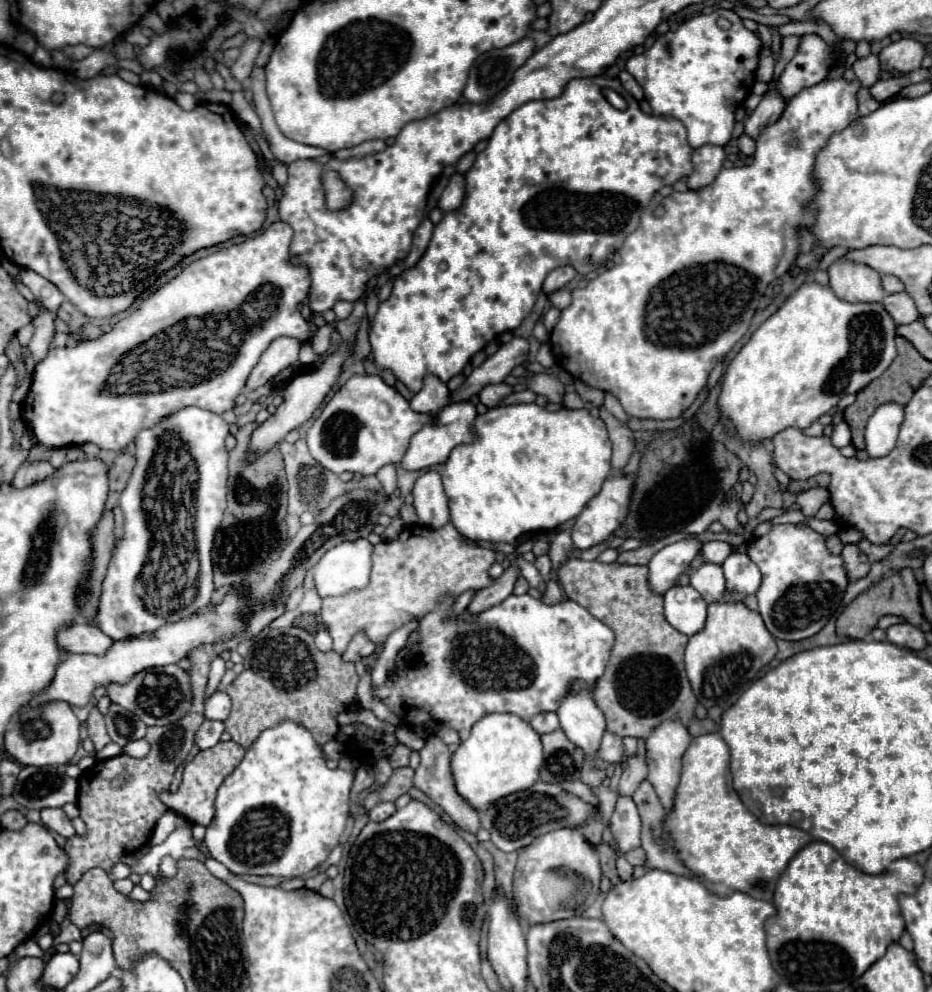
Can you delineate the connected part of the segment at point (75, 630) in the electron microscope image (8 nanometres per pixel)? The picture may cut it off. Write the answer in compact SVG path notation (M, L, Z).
M74 622L56 634L58 648L64 652L82 652L82 654L104 654L112 646L112 638L102 634L96 626Z

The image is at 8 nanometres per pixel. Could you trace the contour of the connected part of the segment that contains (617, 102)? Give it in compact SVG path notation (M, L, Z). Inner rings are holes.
M604 88L602 92L604 92L604 98L606 98L614 108L618 108L618 110L624 110L624 108L626 108L626 100L624 100L618 92L614 92L614 90L610 90L610 88Z

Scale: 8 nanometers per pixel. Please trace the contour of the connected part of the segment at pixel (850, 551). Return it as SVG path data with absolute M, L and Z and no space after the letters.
M846 544L842 550L842 562L846 566L846 576L854 582L860 580L868 574L870 570L870 562L868 558L858 550L856 544Z

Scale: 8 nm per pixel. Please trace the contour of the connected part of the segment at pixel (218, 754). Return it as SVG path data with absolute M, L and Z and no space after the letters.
M232 740L218 742L214 748L198 752L196 758L186 764L180 788L174 794L160 794L160 800L170 810L174 810L178 814L184 814L190 822L208 826L214 818L214 798L218 794L218 786L234 772L238 762L242 762L244 754L246 754L246 750L242 746L238 746L236 742L232 742Z

